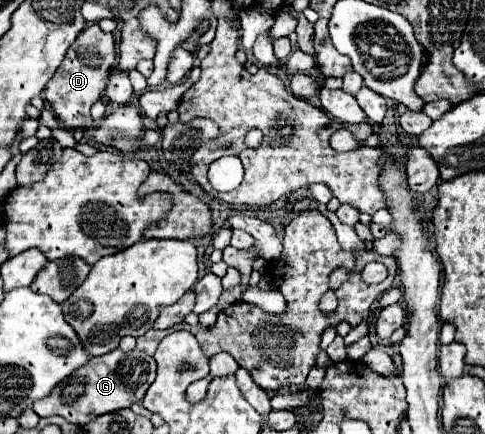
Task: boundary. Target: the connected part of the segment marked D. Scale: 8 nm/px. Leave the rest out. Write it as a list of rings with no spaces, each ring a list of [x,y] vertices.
[[[89,25],[79,33],[75,45],[71,45],[61,67],[55,71],[45,89],[45,99],[51,103],[57,119],[63,127],[87,129],[91,127],[91,105],[99,99],[107,85],[107,75],[115,65],[115,39],[111,33],[101,31],[99,25]]]

